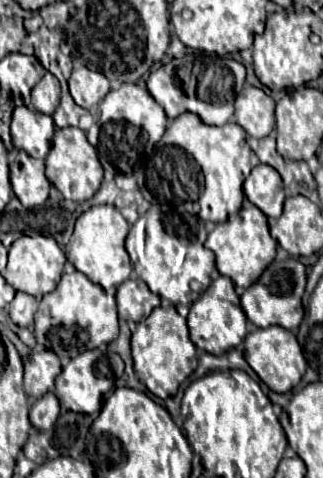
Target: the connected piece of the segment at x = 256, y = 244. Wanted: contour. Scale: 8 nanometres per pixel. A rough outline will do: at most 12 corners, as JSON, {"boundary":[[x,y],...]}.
{"boundary":[[256,206],[216,224],[204,246],[216,268],[250,288],[278,244]]}

